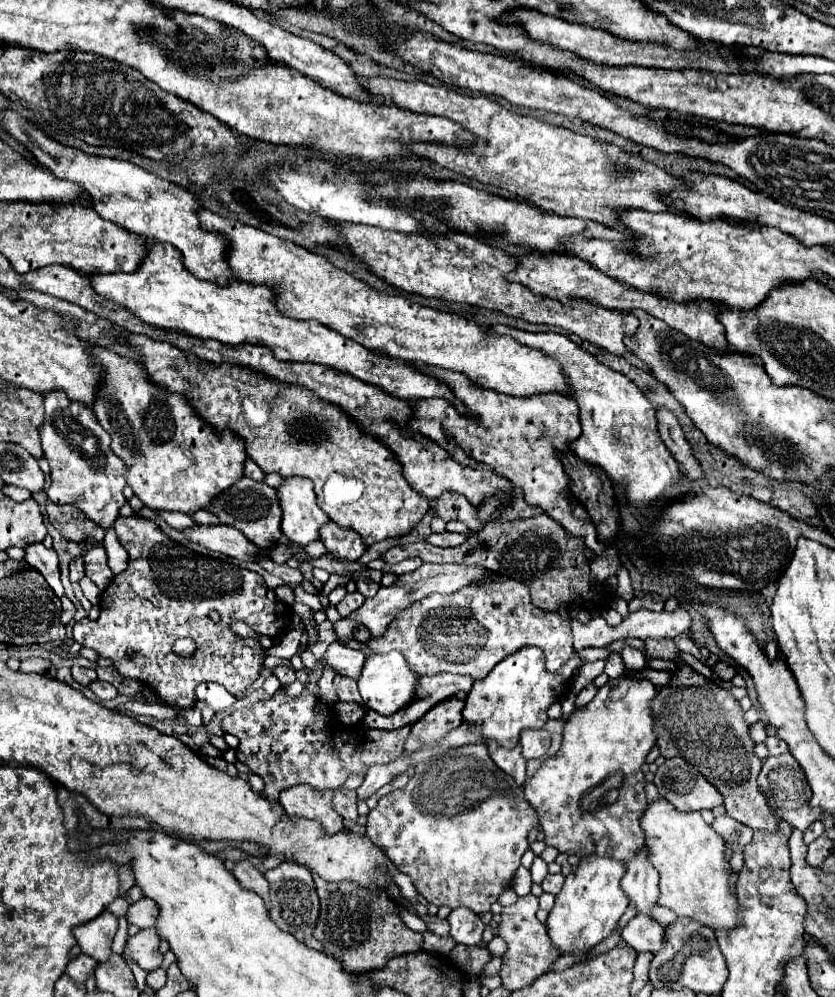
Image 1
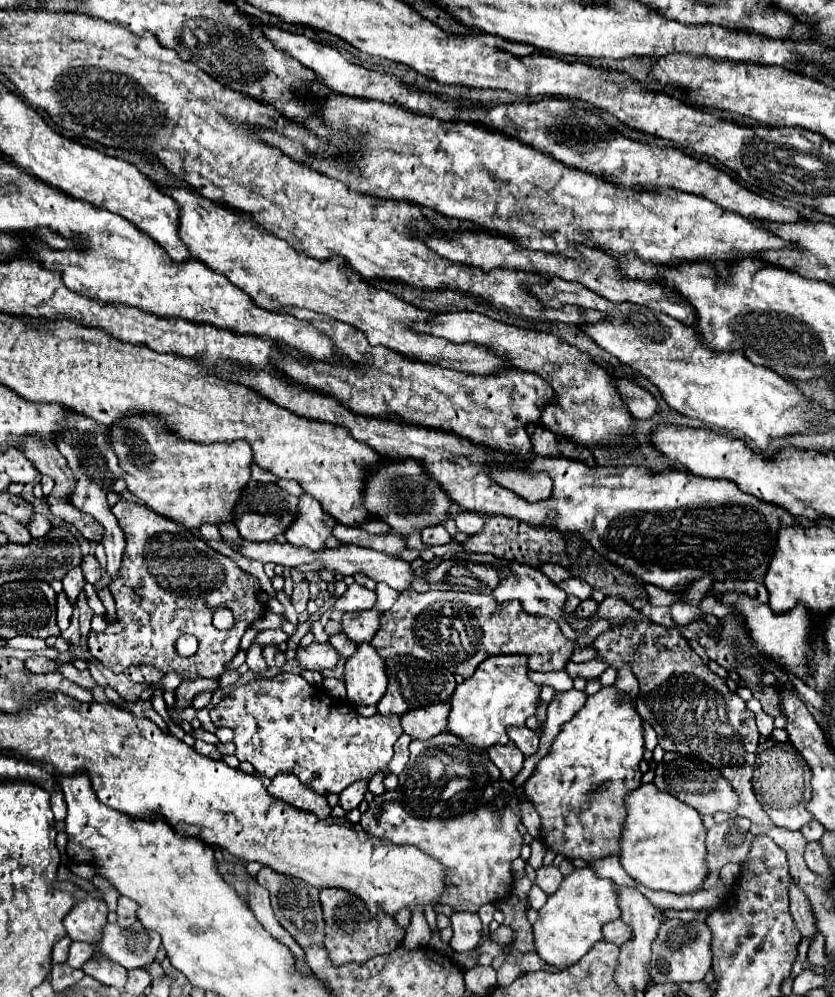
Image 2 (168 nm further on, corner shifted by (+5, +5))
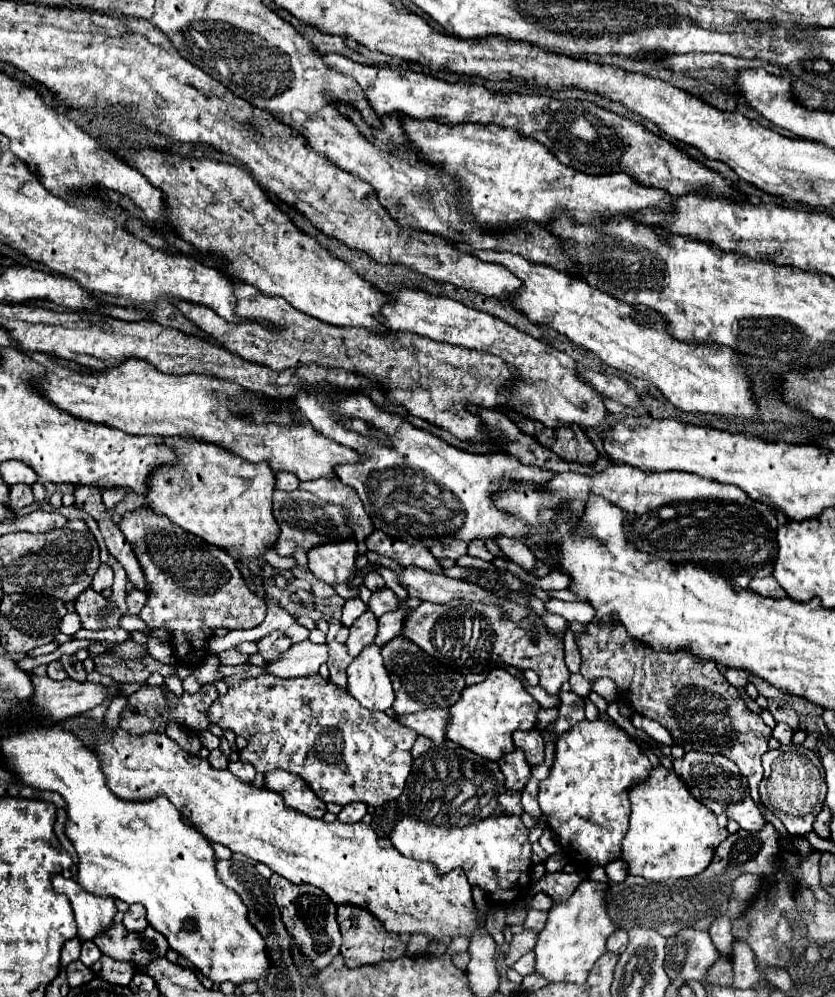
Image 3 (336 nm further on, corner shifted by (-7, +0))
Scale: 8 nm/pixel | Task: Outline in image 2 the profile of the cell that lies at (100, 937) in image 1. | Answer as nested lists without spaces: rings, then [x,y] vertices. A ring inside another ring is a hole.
[[[83,889],[73,891],[75,905],[69,915],[65,915],[63,925],[73,941],[85,941],[97,945],[101,939],[101,929],[107,923],[107,907],[101,899],[91,897]]]

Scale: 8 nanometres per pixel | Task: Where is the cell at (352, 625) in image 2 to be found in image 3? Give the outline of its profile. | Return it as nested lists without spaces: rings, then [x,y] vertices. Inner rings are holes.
[[[363,612],[355,622],[353,626],[349,628],[351,634],[349,634],[349,640],[347,640],[347,652],[355,658],[365,646],[369,646],[375,636],[377,636],[377,618],[373,616],[373,612]]]

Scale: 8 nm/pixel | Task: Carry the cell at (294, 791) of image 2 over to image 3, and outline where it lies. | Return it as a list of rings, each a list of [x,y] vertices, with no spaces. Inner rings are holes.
[[[283,770],[269,772],[265,774],[265,786],[273,792],[279,792],[287,808],[293,808],[311,818],[323,818],[327,814],[325,802],[321,802],[297,774],[289,774]]]

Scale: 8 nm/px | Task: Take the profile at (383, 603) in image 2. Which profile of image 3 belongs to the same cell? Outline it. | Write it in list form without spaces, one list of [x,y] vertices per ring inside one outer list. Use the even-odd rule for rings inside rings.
[[[407,598],[407,600],[401,600],[397,610],[389,612],[389,614],[383,614],[379,618],[379,634],[377,634],[377,646],[383,646],[387,640],[393,640],[399,632],[401,632],[401,624],[403,624],[403,618],[407,614],[407,610],[413,610],[415,606],[419,604],[419,600],[415,598]]]

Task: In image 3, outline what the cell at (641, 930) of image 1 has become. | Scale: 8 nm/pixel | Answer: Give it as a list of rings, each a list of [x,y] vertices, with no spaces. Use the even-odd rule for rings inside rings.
[[[615,930],[609,940],[607,940],[607,950],[615,952],[615,954],[623,954],[623,950],[627,948],[629,938],[627,938],[627,930]]]

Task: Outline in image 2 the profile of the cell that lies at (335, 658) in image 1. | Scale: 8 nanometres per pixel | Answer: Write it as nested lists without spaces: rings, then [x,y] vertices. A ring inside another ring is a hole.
[[[313,641],[307,647],[297,645],[297,651],[295,651],[295,663],[301,669],[311,669],[311,671],[329,669],[337,665],[337,659],[339,659],[339,653],[329,643]]]

